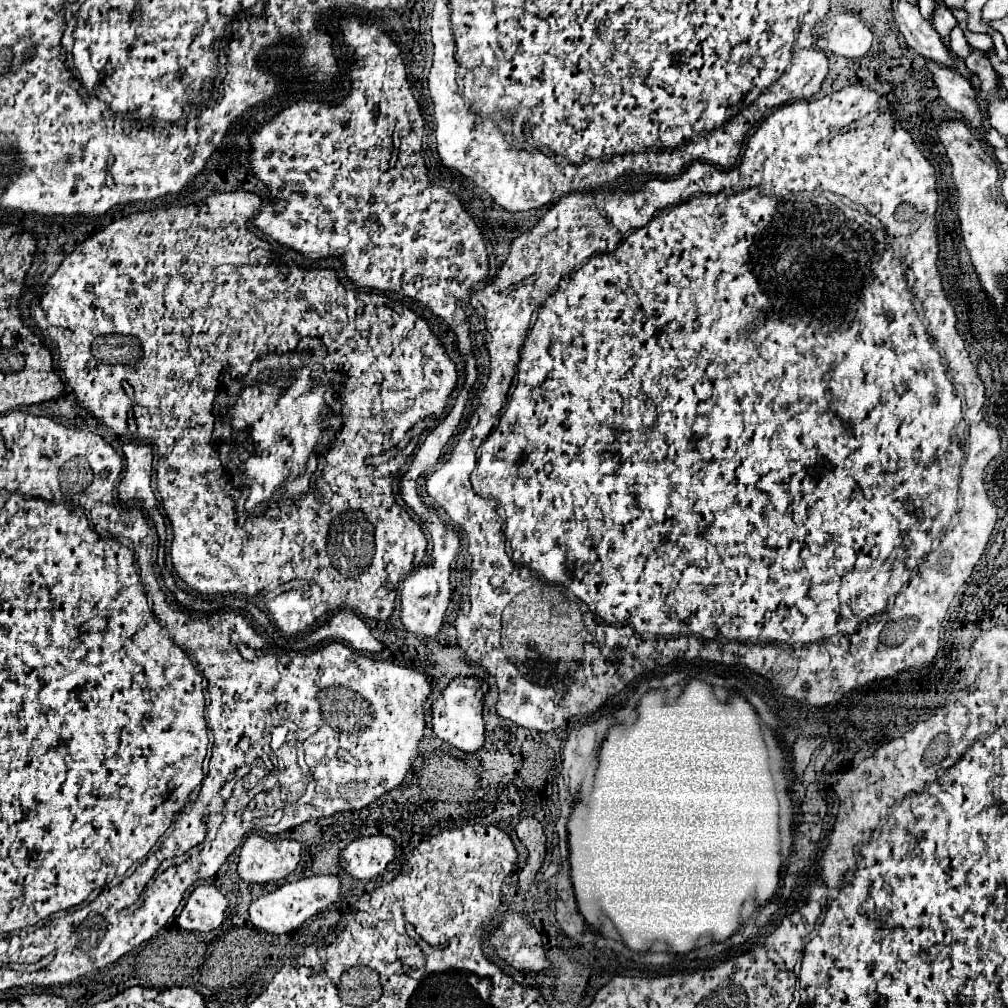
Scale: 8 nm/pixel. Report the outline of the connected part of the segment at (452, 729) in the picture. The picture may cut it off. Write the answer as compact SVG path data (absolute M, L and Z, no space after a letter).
M454 678L432 704L432 730L436 736L464 752L476 752L484 744L484 722L482 722L482 698L476 696L476 688L468 688L464 678Z

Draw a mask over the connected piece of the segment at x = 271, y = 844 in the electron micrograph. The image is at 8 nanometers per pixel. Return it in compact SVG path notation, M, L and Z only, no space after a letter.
M250 834L238 856L238 876L244 882L263 884L286 878L300 858L296 840L268 840Z

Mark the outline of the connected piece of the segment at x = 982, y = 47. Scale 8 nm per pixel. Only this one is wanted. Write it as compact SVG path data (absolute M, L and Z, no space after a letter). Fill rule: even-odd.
M969 30L964 31L964 35L968 43L975 49L980 51L993 50L994 44L992 38L987 34L972 33Z

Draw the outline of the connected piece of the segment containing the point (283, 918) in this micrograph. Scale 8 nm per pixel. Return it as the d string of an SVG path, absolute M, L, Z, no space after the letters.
M310 876L298 882L284 884L276 888L274 892L254 900L250 904L250 920L256 928L262 928L274 935L288 933L298 928L302 922L306 922L316 912L328 908L332 902L336 902L340 896L340 880L338 876Z

